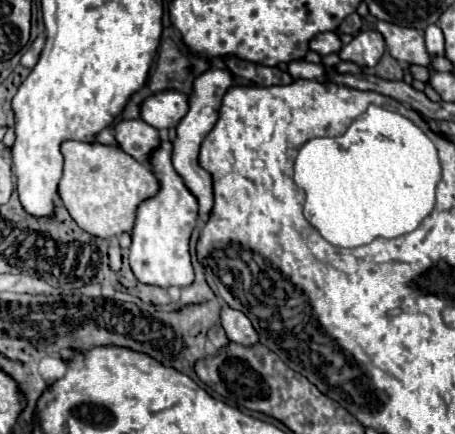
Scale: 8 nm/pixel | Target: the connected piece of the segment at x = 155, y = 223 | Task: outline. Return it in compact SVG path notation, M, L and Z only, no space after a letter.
M161 141L149 155L149 167L159 179L159 191L137 207L135 227L131 231L133 243L129 249L129 263L141 283L159 287L187 287L193 283L193 267L189 257L189 237L197 223L197 199L185 187L181 175L171 163L171 143Z

